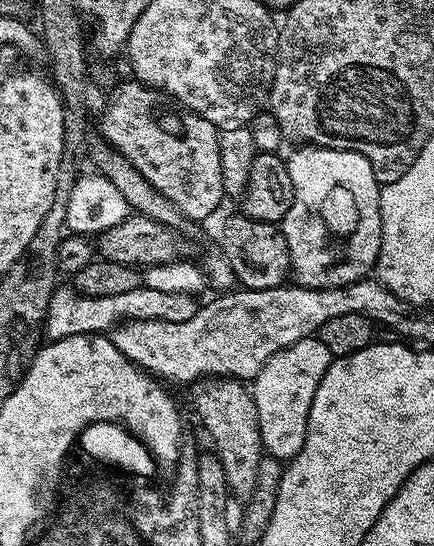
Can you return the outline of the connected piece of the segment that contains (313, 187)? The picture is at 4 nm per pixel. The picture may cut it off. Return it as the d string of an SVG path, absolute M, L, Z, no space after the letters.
M314 144L294 149L287 156L293 174L293 205L283 221L292 279L300 281L302 288L345 288L357 280L366 279L374 271L381 249L382 185L373 179L371 162L347 150L316 148Z

